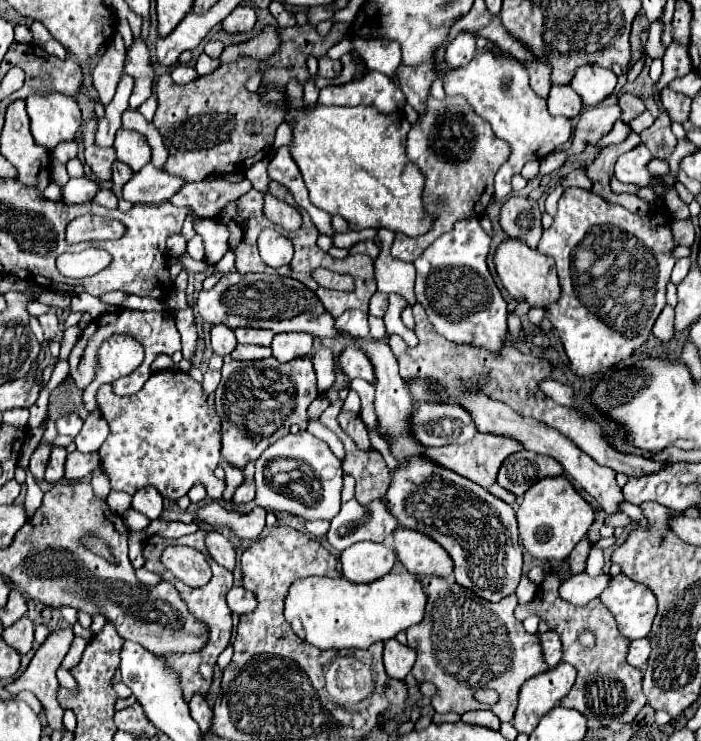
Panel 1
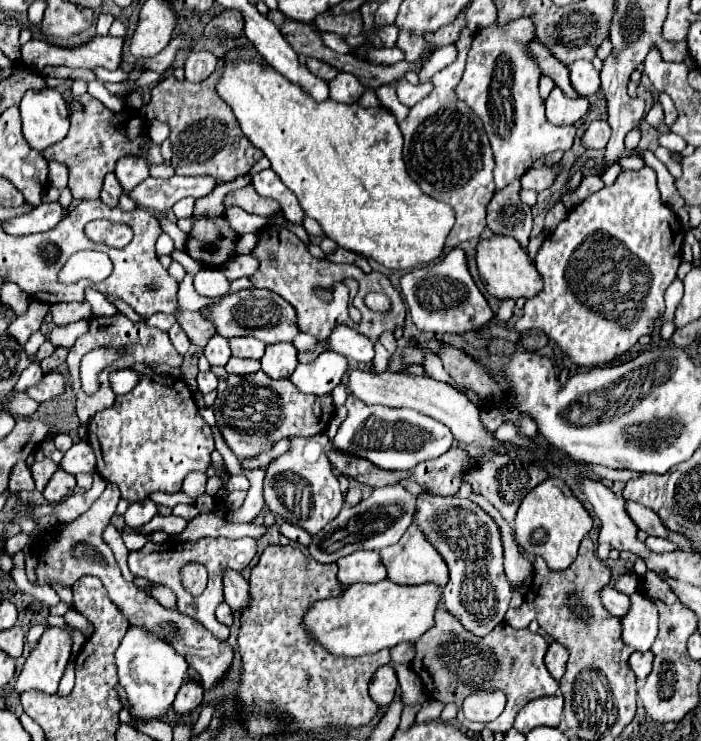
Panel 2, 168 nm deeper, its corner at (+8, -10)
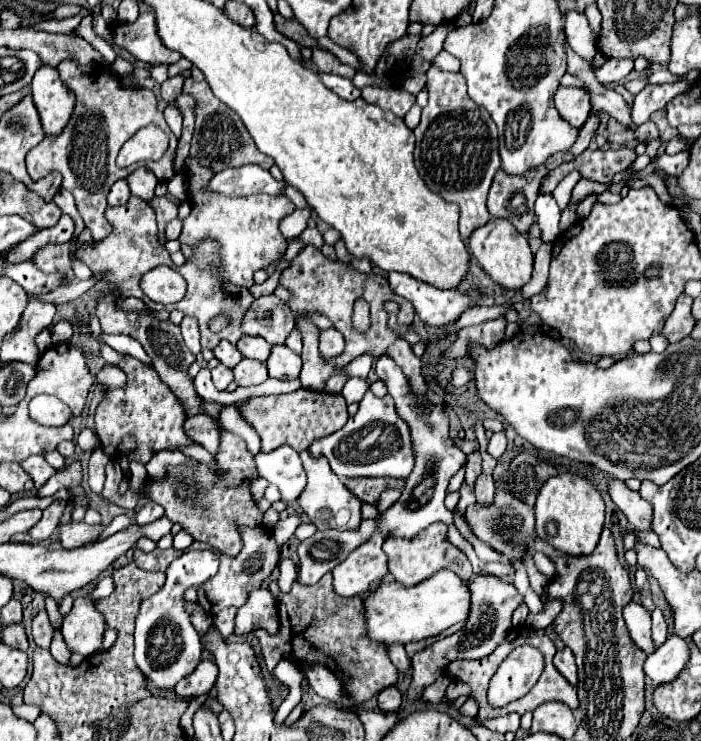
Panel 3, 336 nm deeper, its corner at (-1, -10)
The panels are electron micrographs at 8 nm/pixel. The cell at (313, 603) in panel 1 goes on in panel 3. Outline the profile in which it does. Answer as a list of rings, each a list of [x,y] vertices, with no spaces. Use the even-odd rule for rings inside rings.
[[[451,570],[435,572],[433,578],[419,582],[417,586],[403,586],[399,582],[389,582],[379,586],[375,594],[365,598],[365,616],[369,636],[377,642],[417,642],[431,636],[439,636],[453,624],[465,622],[469,616],[471,600],[469,586]]]

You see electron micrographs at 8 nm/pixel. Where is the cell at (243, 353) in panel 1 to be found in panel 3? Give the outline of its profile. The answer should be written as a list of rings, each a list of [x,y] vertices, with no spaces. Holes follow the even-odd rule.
[[[243,358],[233,368],[233,372],[235,372],[235,384],[237,386],[253,386],[253,384],[261,384],[269,378],[267,376],[267,366],[263,362],[249,360],[249,358]]]

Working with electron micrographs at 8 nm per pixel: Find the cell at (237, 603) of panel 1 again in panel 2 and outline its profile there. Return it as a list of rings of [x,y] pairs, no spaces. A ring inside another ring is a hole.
[[[222,602],[222,604],[218,606],[218,610],[216,610],[216,618],[218,618],[222,624],[230,626],[230,624],[234,622],[234,612],[232,612],[232,608],[230,608],[226,602]]]

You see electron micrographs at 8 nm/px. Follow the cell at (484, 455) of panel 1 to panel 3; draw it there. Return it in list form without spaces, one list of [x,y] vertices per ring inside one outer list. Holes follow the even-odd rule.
[[[347,478],[345,486],[365,504],[377,504],[385,488],[401,488],[403,480],[393,478]]]

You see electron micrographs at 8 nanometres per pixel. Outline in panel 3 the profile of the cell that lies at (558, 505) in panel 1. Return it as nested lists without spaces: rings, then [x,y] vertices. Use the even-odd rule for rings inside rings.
[[[565,472],[555,478],[549,478],[543,484],[535,502],[535,518],[537,518],[535,530],[543,542],[551,544],[561,552],[581,556],[591,554],[593,548],[597,546],[605,518],[605,504],[601,494],[589,480]]]

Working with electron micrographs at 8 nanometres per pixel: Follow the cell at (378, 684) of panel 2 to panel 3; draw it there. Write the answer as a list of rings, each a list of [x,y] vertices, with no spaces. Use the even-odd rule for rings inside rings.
[[[385,688],[379,698],[377,698],[377,706],[383,710],[383,712],[395,712],[399,706],[401,706],[401,694],[397,688]]]

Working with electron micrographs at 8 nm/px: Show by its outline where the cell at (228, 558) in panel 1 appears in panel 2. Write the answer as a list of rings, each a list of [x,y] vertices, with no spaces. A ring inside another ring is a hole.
[[[230,568],[224,570],[222,580],[224,580],[226,602],[230,604],[230,608],[234,612],[240,612],[246,606],[246,602],[248,602],[248,582],[240,574],[232,572]]]

